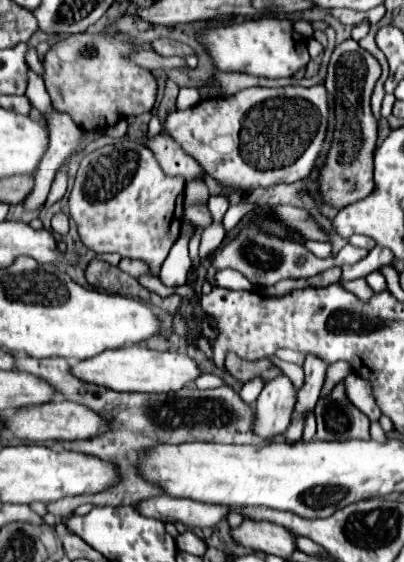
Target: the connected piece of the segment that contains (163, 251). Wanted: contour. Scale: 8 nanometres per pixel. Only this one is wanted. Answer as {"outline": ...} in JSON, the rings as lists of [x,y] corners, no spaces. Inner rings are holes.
{"outline":[[[120,139],[114,145],[106,145],[88,153],[78,169],[72,193],[70,193],[70,217],[78,227],[82,243],[96,253],[118,253],[120,257],[144,259],[156,273],[170,253],[170,247],[178,239],[178,229],[182,223],[182,197],[184,181],[180,177],[168,177],[160,169],[154,153],[130,139]]]}

